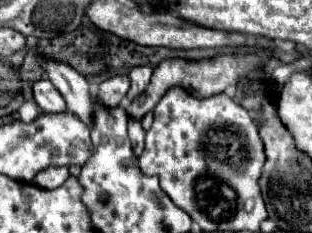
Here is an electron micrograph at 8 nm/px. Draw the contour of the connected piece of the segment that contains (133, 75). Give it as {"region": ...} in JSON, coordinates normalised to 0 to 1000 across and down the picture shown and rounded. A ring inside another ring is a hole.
{"region":[[[436,283],[417,300],[417,386],[410,386],[410,429],[436,429],[436,412],[449,412],[449,395],[462,395],[462,378],[474,378],[481,361],[481,326],[487,326],[487,292],[481,283]]]}

